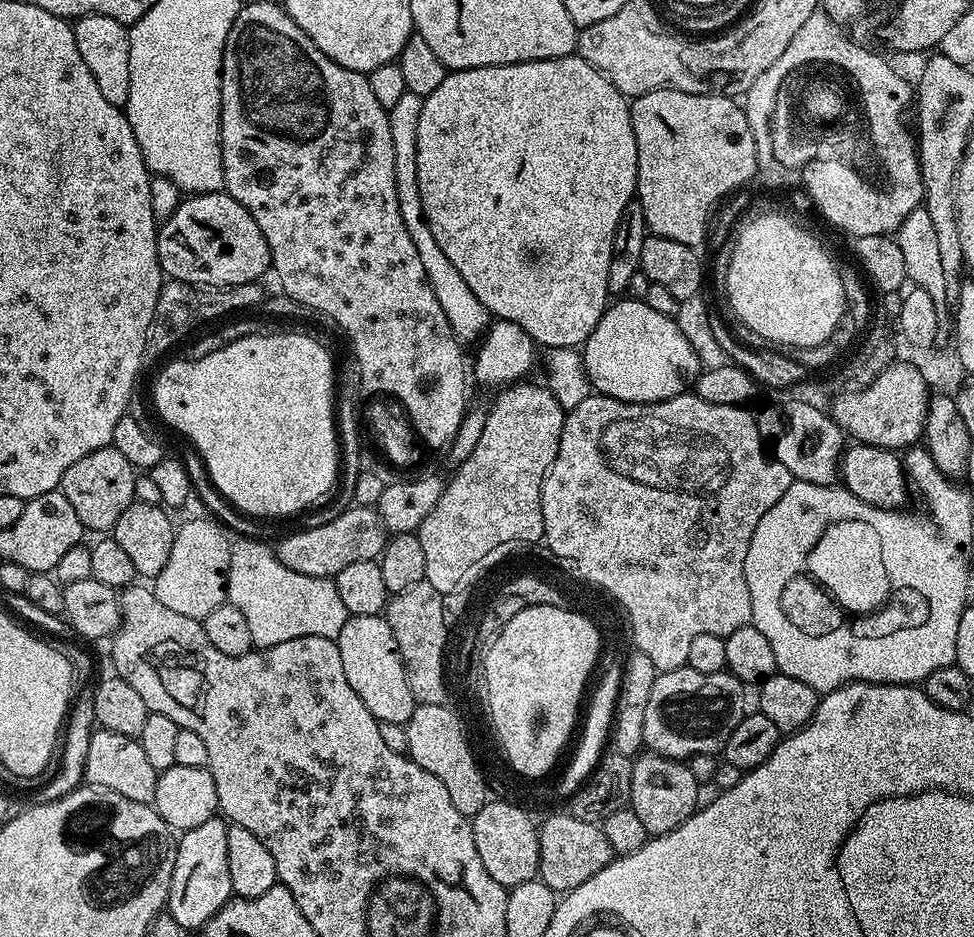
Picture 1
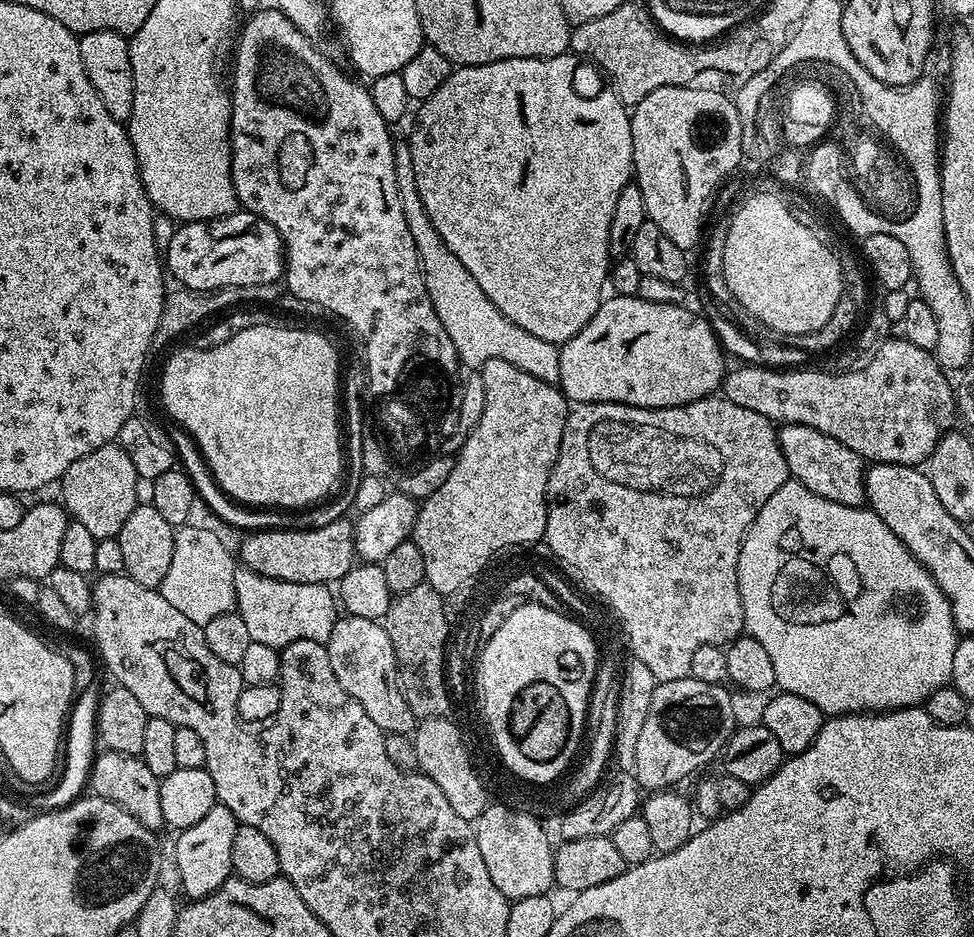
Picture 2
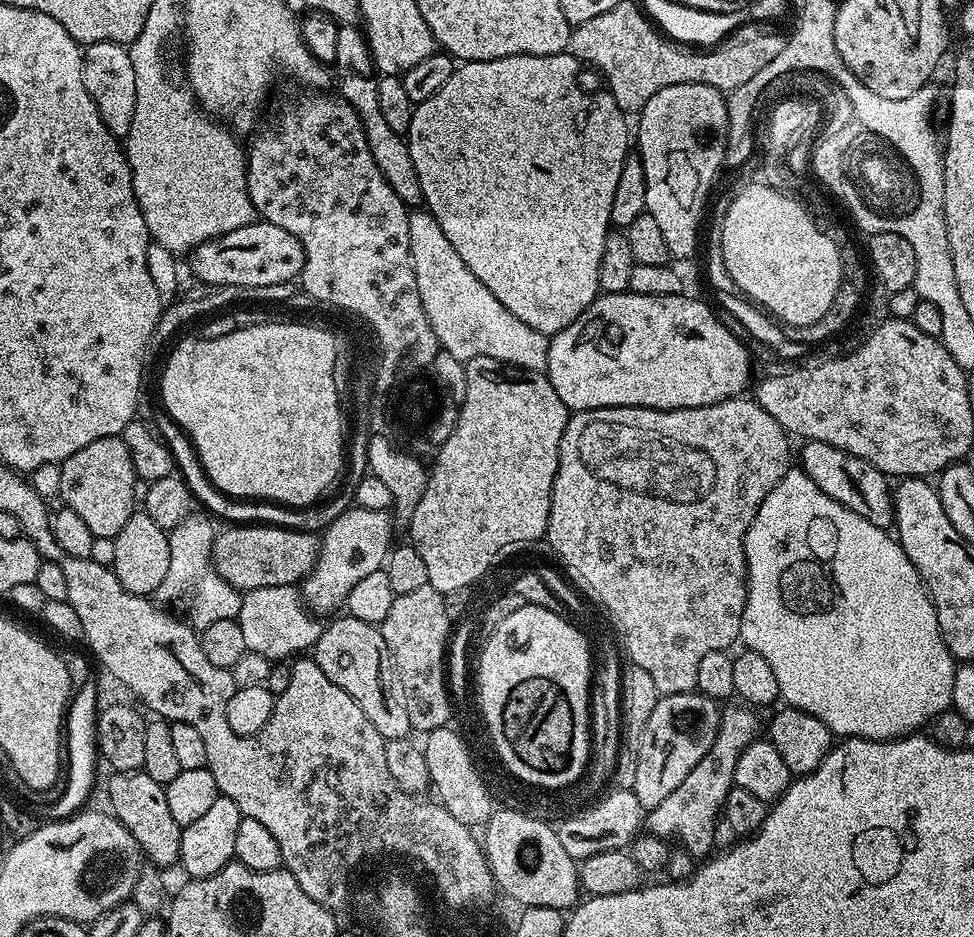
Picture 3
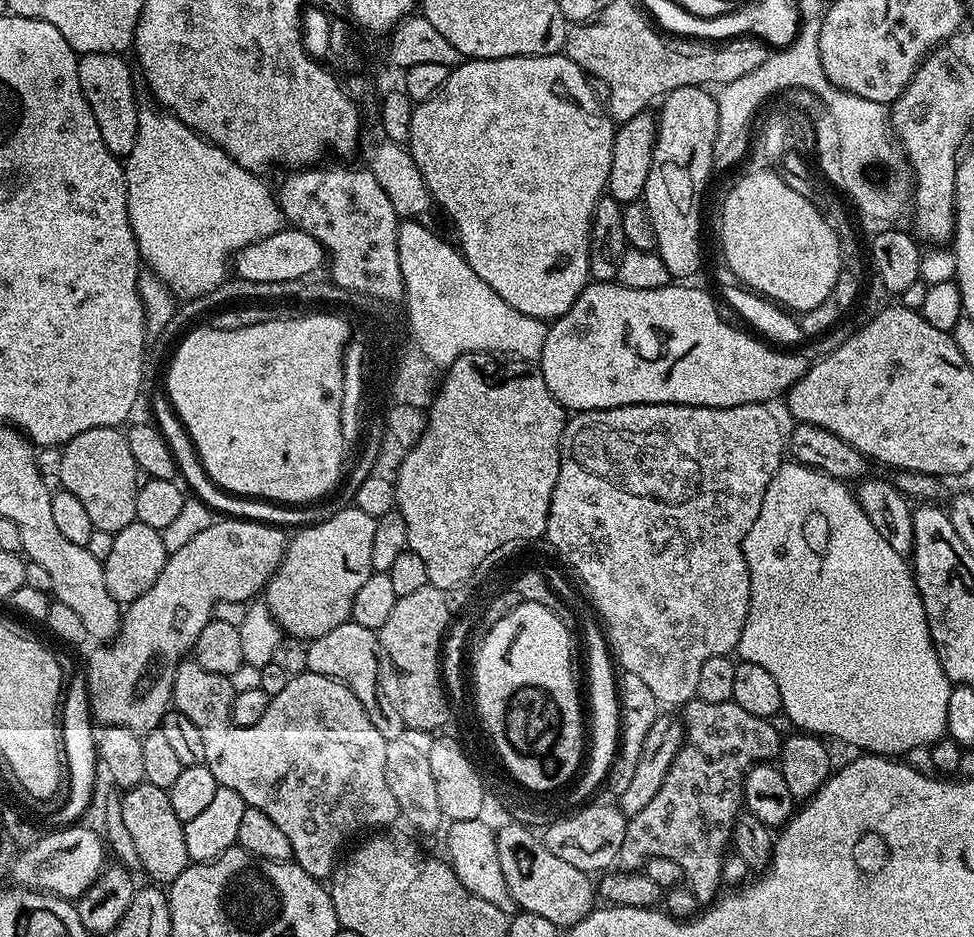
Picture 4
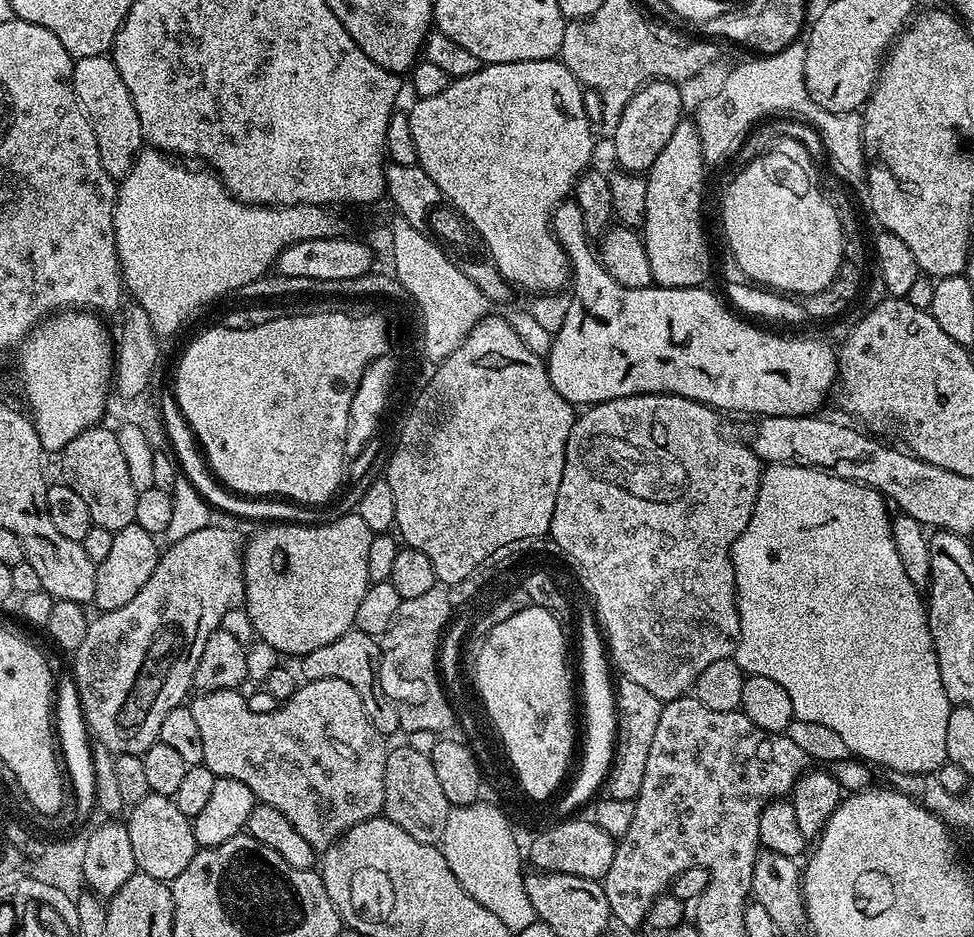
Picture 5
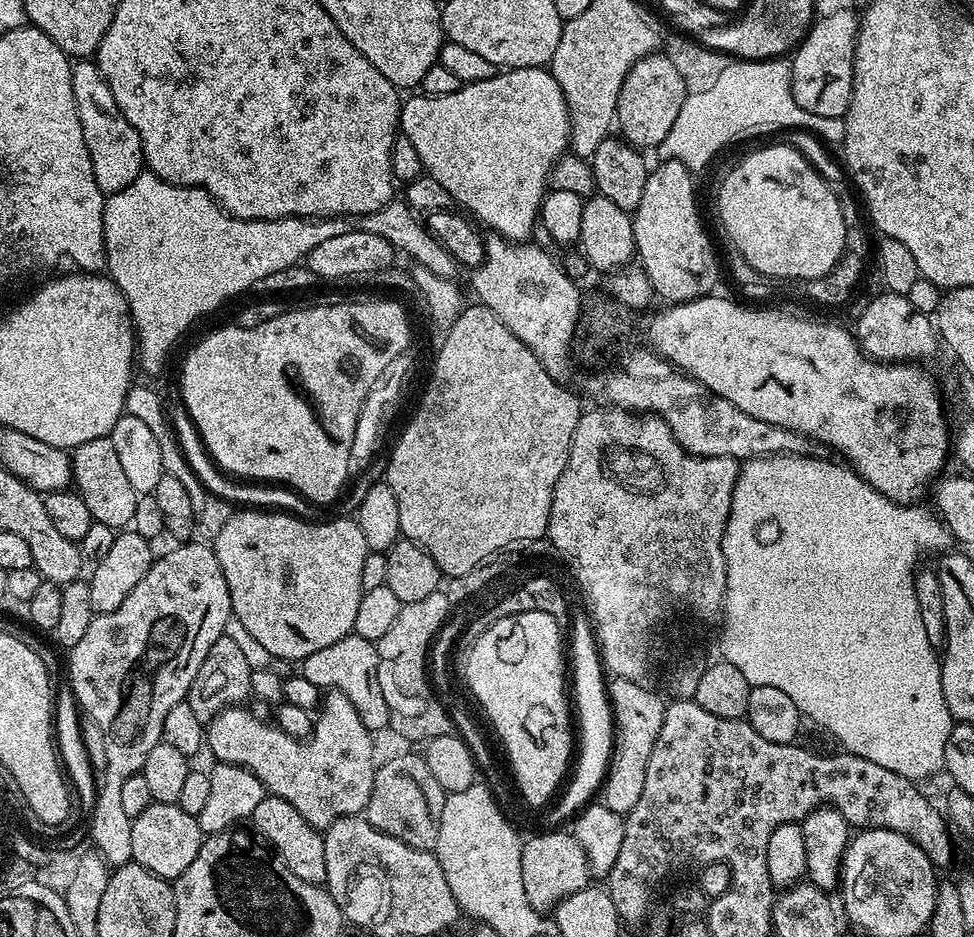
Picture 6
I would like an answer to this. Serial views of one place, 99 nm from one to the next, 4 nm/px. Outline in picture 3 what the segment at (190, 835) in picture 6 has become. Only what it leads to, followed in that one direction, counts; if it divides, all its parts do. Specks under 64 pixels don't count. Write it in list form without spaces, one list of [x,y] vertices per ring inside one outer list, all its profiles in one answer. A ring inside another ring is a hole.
[[[112,772],[109,775],[107,791],[107,807],[130,834],[134,834],[134,842],[138,842],[141,853],[149,865],[165,870],[173,864],[180,863],[180,847],[182,846],[182,829],[174,817],[170,815],[170,806],[166,803],[165,785],[154,782],[150,774],[139,772]]]

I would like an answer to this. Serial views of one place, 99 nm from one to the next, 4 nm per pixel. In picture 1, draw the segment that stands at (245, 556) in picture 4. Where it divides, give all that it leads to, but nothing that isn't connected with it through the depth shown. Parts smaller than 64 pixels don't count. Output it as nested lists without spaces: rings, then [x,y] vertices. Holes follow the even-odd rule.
[[[353,506],[322,526],[314,526],[313,528],[304,526],[301,528],[301,532],[292,532],[280,545],[275,545],[274,551],[276,557],[283,564],[290,566],[290,570],[298,570],[298,574],[310,574],[311,576],[335,578],[343,568],[350,566],[350,562],[376,560],[381,550],[384,549],[386,539],[384,522],[380,519],[379,511],[372,506]]]

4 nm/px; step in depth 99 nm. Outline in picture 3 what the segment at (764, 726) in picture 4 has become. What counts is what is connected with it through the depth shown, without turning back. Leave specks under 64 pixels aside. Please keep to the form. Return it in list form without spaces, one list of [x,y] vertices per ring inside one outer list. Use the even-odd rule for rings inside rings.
[[[725,707],[720,713],[720,725],[714,742],[700,762],[686,774],[686,778],[672,791],[658,806],[647,809],[642,824],[647,835],[658,836],[661,840],[677,840],[679,847],[687,852],[689,857],[704,858],[713,851],[715,842],[716,820],[721,819],[722,809],[726,802],[726,794],[734,787],[734,766],[746,746],[754,743],[758,738],[762,724],[756,721],[751,707]],[[673,836],[673,837],[672,837]],[[712,848],[712,849],[711,849]],[[709,851],[709,852],[708,852]],[[708,852],[708,853],[707,853]]]

